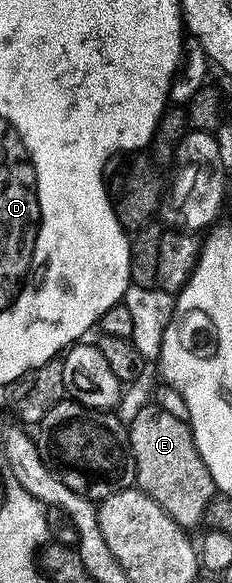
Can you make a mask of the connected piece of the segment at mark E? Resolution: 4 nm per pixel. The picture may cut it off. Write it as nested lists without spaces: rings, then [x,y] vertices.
[[[146,405],[135,411],[134,418],[129,418],[128,428],[136,459],[137,488],[147,493],[183,529],[190,531],[193,525],[201,526],[216,490],[204,459],[200,459],[189,424],[158,405]]]

